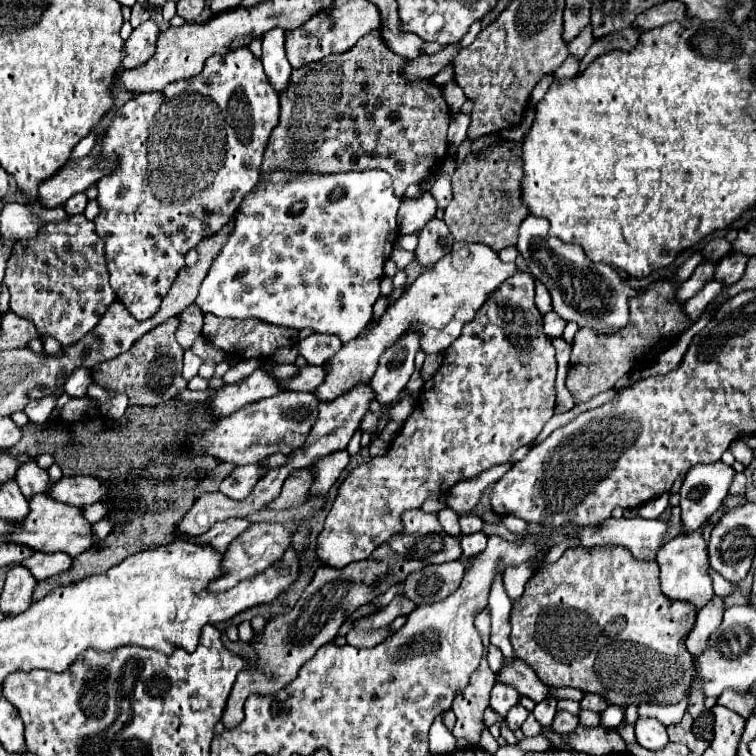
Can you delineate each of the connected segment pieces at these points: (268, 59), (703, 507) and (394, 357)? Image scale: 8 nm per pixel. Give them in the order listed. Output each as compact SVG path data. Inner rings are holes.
M273 28L263 36L263 56L261 56L267 80L275 92L285 92L289 86L291 64L285 58L285 32L281 28Z
M723 462L693 466L679 490L681 494L681 522L685 534L695 532L725 500L733 468Z
M405 334L379 360L379 368L371 380L379 404L391 404L415 372L415 354L419 352L419 336Z

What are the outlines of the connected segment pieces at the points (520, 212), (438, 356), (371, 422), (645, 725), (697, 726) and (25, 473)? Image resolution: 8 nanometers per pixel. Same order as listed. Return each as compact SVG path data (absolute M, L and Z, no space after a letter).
M499 142L491 152L469 154L453 172L453 200L445 208L445 224L455 240L481 242L495 252L517 244L517 230L529 208L521 204L521 142Z
M433 353L426 356L423 368L420 370L424 381L431 378L440 368L443 362L443 353Z
M370 410L365 412L361 422L359 422L359 430L361 432L371 432L371 436L375 434L375 428L377 428L377 420L379 420L380 414L377 412L371 412Z
M639 718L635 722L635 736L643 748L659 750L669 742L667 728L659 720L653 720L653 718Z
M705 710L705 714L693 722L693 734L707 742L713 740L713 712L711 710Z
M35 460L23 462L17 476L15 476L17 486L21 488L21 492L27 496L27 500L31 500L35 494L45 494L51 488L51 480L45 468L41 468Z

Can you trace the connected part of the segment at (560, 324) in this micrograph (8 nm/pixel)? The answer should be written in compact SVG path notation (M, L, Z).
M549 312L543 316L543 332L549 340L553 338L561 338L563 336L563 330L565 330L565 320L561 320L555 312Z

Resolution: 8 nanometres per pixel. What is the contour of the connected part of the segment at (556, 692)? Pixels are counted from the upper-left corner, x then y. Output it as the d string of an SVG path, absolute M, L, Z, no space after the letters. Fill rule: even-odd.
M549 686L549 690L557 699L571 699L573 701L580 702L584 697L584 693L582 691L574 688L555 688Z

